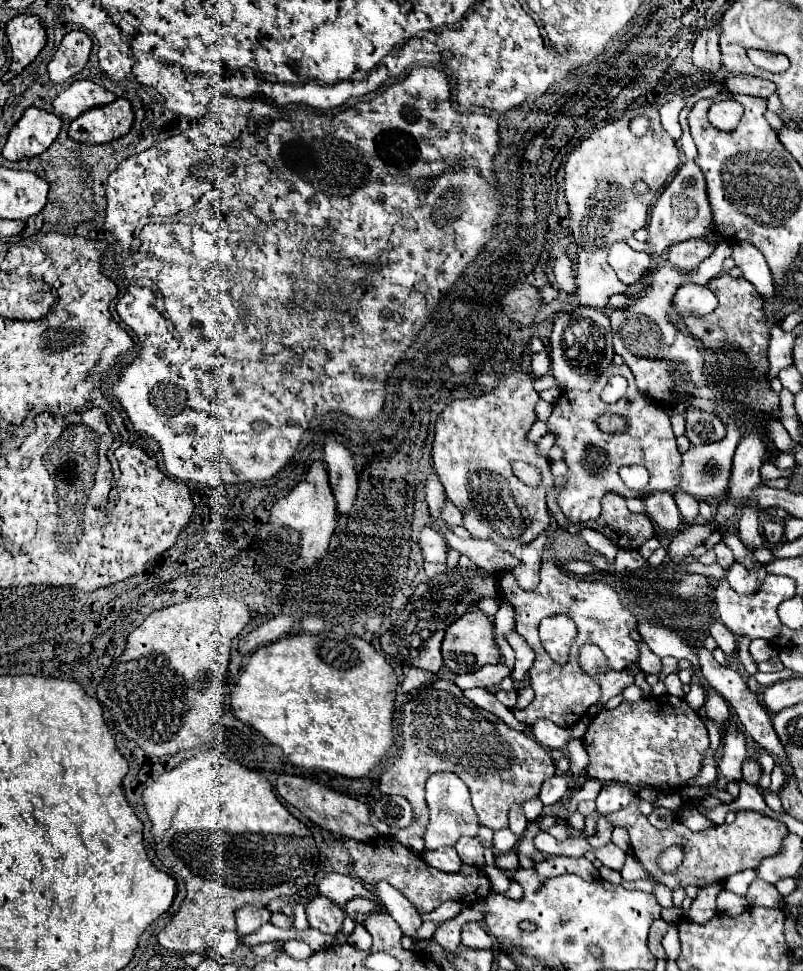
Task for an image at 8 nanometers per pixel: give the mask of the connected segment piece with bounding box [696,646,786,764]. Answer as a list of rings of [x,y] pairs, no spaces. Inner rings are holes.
[[[698,646],[696,654],[698,654],[698,658],[700,658],[700,666],[702,666],[702,674],[704,674],[704,678],[706,678],[708,684],[710,684],[716,692],[720,692],[720,694],[724,696],[724,700],[736,710],[736,714],[738,714],[742,726],[746,728],[746,732],[748,732],[758,744],[762,744],[768,752],[776,754],[776,756],[786,764],[786,752],[784,752],[784,748],[782,748],[782,744],[780,744],[780,740],[778,740],[778,736],[776,736],[776,732],[774,732],[774,728],[772,728],[770,716],[768,716],[766,710],[758,704],[756,694],[746,686],[746,682],[742,680],[742,676],[740,676],[736,670],[718,664],[718,662],[714,660],[712,652],[708,652],[708,650],[702,648],[702,646]]]

